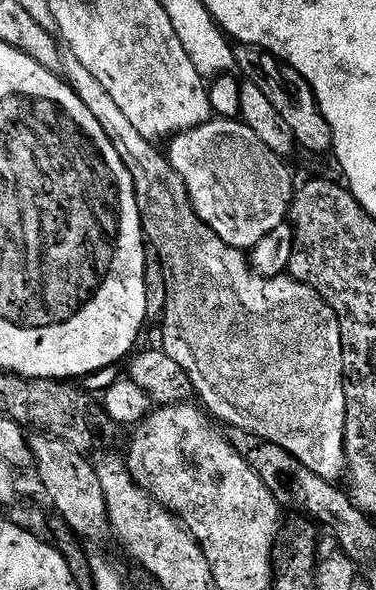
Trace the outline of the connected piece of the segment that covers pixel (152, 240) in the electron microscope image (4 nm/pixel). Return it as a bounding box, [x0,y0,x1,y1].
[63,54,347,481]

